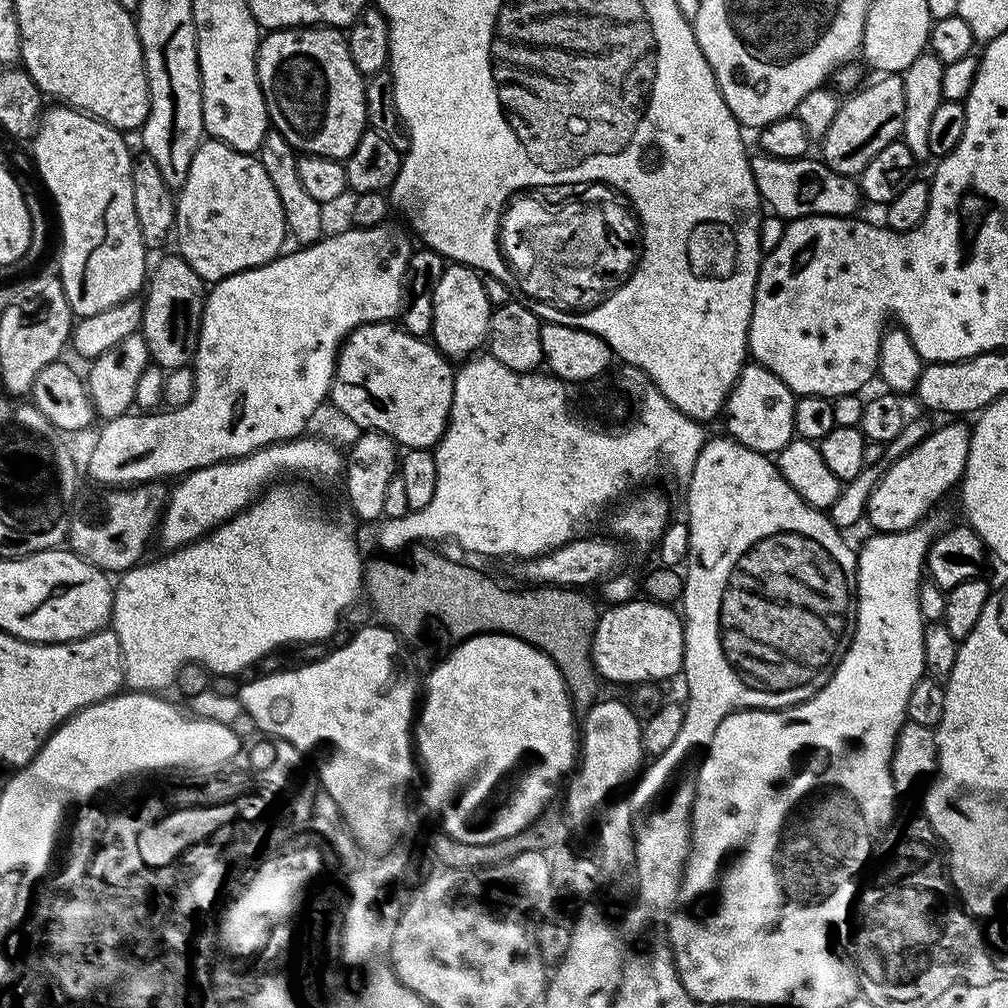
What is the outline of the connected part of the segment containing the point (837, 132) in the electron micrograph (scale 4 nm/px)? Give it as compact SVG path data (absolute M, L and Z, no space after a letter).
M884 74L873 84L860 88L847 101L841 103L838 114L830 130L826 130L824 139L819 145L819 155L830 170L838 175L859 177L860 172L878 154L878 150L890 146L890 142L901 139L906 118L906 90L904 78L900 74Z

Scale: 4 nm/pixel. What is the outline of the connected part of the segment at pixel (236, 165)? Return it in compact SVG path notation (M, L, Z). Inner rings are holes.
M205 139L194 154L194 162L190 162L190 174L186 174L186 182L179 188L175 202L174 244L176 240L180 257L190 262L204 281L224 280L247 268L261 268L281 255L280 247L286 241L282 202L278 202L278 190L274 190L255 155L234 150L220 140Z

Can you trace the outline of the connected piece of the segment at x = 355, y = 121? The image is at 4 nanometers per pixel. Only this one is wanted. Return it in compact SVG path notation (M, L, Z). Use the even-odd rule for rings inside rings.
M309 26L269 31L256 51L256 77L264 95L271 127L280 132L297 153L341 162L354 154L368 128L364 101L366 80L360 75L358 66L354 66L354 58L350 58L348 42L341 29Z

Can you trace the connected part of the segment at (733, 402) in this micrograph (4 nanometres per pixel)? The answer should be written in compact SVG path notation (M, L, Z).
M755 362L745 363L736 385L728 391L728 401L724 403L723 431L731 439L737 440L755 452L775 454L781 452L794 438L794 406L796 396L778 374L766 370Z

